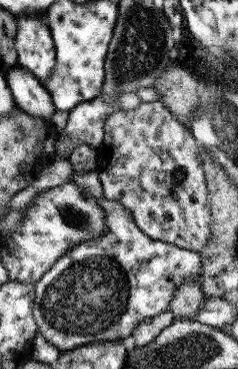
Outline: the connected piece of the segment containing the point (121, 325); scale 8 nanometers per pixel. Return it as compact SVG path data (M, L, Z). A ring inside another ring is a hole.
M98 148L93 149L98 157L98 166L93 166L91 170L73 171L68 182L79 185L85 194L93 195L97 199L105 213L105 234L77 244L61 257L39 282L34 283L37 287L37 324L41 327L38 333L61 353L91 343L124 340L132 335L145 319L168 311L172 305L173 294L177 294L177 288L185 280L191 278L202 281L203 263L200 252L177 247L177 244L163 240L154 240L137 226L129 208L125 208L117 200L109 200L103 196L99 175L99 161L102 156Z

